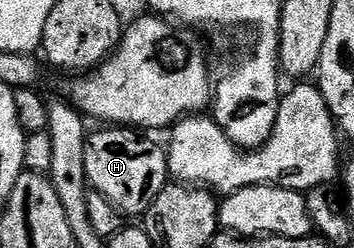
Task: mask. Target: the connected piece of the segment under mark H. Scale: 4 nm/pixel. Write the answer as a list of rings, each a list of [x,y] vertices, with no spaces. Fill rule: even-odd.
[[[107,126],[104,132],[92,131],[85,146],[85,174],[88,185],[113,202],[124,217],[142,217],[169,183],[164,145],[154,144],[150,135],[130,126]]]

